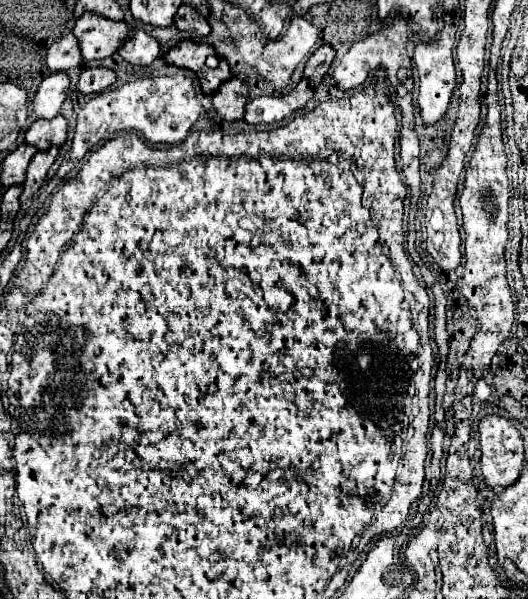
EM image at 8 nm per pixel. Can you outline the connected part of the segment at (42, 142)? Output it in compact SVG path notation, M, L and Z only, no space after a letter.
M63 115L53 119L37 119L25 133L25 143L35 145L39 151L49 149L51 145L63 145L67 139L67 121Z

